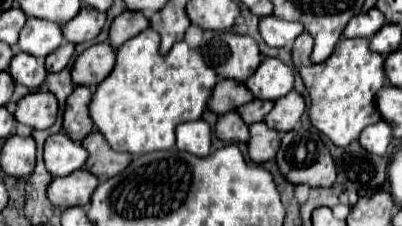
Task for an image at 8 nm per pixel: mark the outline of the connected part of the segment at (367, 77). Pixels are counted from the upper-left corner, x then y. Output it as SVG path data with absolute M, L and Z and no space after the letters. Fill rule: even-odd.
M302 33L300 37L296 37L296 43L294 43L294 49L292 49L292 59L294 59L294 65L298 69L298 73L302 75L304 79L304 85L312 97L312 105L310 105L310 121L312 125L322 131L326 137L332 139L334 145L338 147L346 147L348 143L356 141L362 133L362 129L366 125L372 125L372 123L378 123L382 117L380 113L376 111L376 105L374 105L374 97L376 93L382 89L382 85L386 83L386 71L384 71L384 57L380 53L374 53L370 51L370 39L340 39L340 43L336 45L336 51L324 61L324 63L312 63L310 61L310 53L312 53L312 45L314 45L314 39L310 33Z

